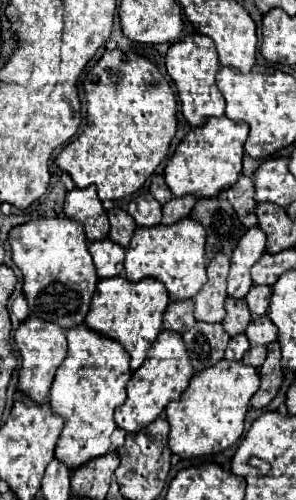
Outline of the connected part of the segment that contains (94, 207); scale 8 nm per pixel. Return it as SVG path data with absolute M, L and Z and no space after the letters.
M96 186L72 188L64 200L64 214L84 226L88 240L102 240L108 236L108 216Z

